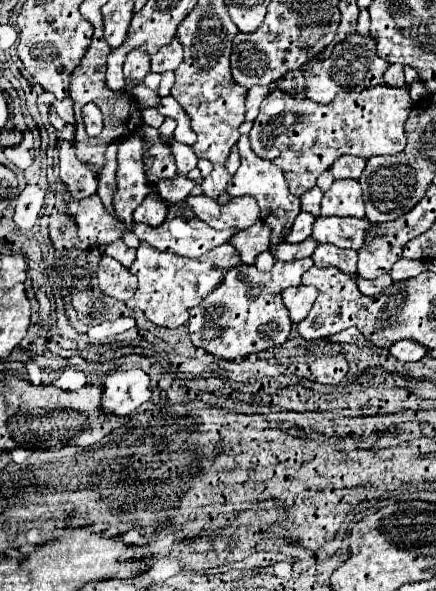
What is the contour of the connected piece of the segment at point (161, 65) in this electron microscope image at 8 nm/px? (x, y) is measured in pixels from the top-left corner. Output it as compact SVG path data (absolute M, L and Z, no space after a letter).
M176 37L170 45L160 49L158 53L152 55L152 71L154 73L164 73L164 71L174 71L182 63L182 47L178 45Z

